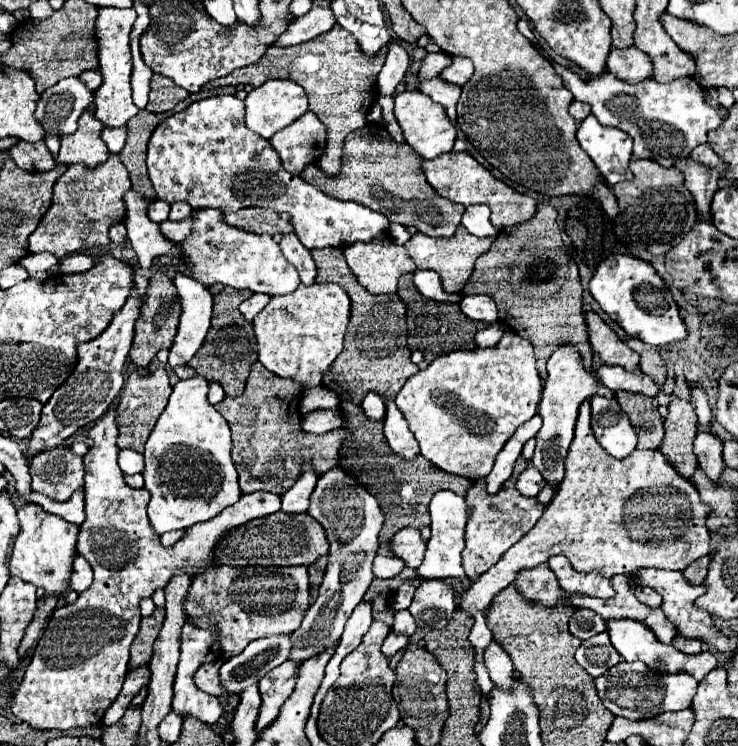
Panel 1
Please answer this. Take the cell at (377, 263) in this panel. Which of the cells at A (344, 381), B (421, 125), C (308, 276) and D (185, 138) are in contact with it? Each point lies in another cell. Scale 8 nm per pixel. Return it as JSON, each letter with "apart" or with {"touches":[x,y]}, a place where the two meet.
{"A":{"touches":[359,282]},"B":"apart","C":"apart","D":{"touches":[365,242]}}

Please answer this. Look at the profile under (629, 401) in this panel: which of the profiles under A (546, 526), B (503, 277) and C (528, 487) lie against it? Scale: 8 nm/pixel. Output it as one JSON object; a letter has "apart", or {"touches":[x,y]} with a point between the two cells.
{"A":{"touches":[647,448]},"B":"apart","C":"apart"}

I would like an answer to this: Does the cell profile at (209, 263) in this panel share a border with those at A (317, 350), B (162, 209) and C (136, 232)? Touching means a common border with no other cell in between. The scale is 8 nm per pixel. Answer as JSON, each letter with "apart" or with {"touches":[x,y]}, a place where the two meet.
{"A":{"touches":[287,293]},"B":"apart","C":{"touches":[162,255]}}

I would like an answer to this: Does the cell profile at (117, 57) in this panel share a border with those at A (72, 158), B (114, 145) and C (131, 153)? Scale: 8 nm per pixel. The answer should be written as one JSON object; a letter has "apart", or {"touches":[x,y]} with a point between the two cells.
{"A":{"touches":[98,120]},"B":{"touches":[114,127]},"C":{"touches":[131,117]}}

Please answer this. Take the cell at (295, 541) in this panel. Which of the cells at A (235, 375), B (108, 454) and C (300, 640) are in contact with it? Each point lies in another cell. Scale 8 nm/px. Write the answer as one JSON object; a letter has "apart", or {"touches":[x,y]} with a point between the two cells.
{"A":"apart","B":{"touches":[236,528]},"C":{"touches":[323,528]}}

